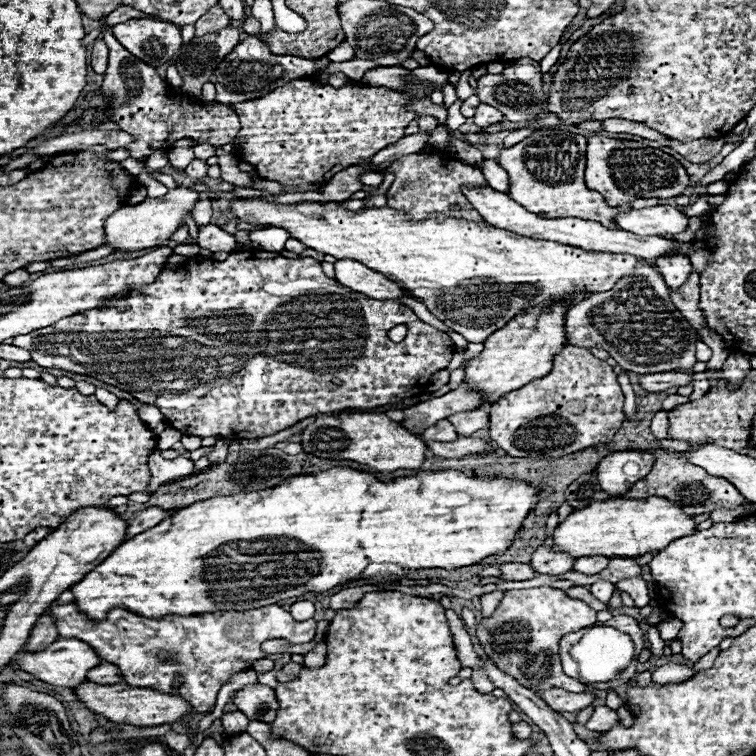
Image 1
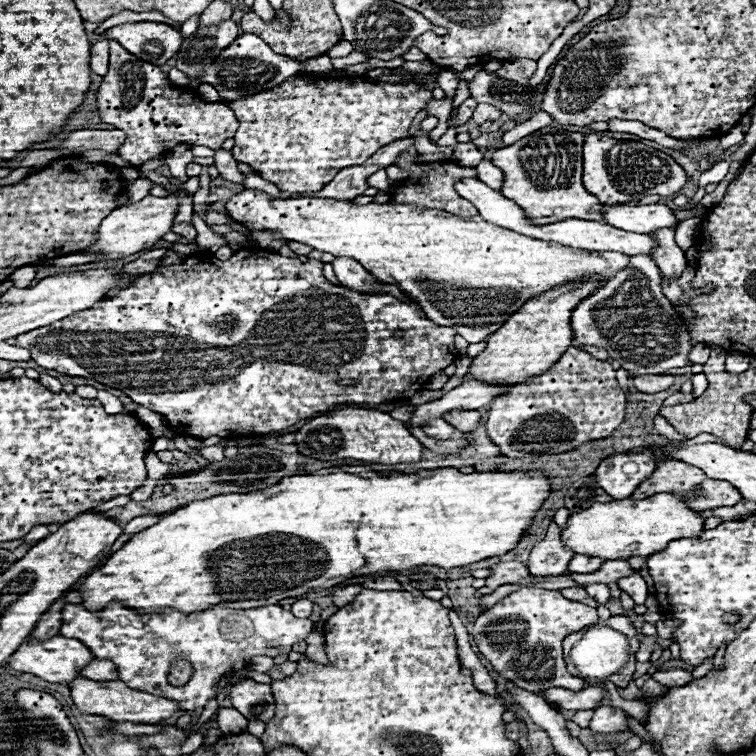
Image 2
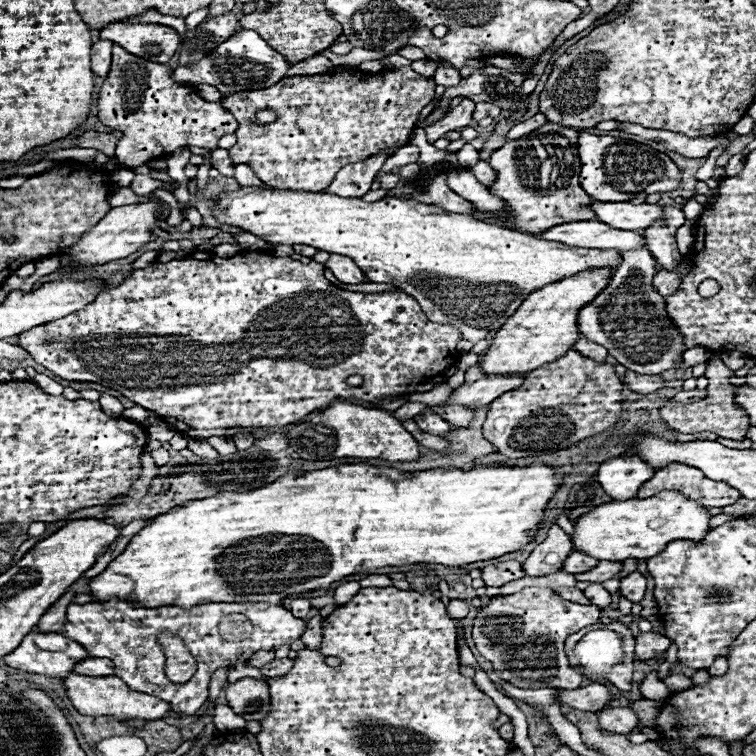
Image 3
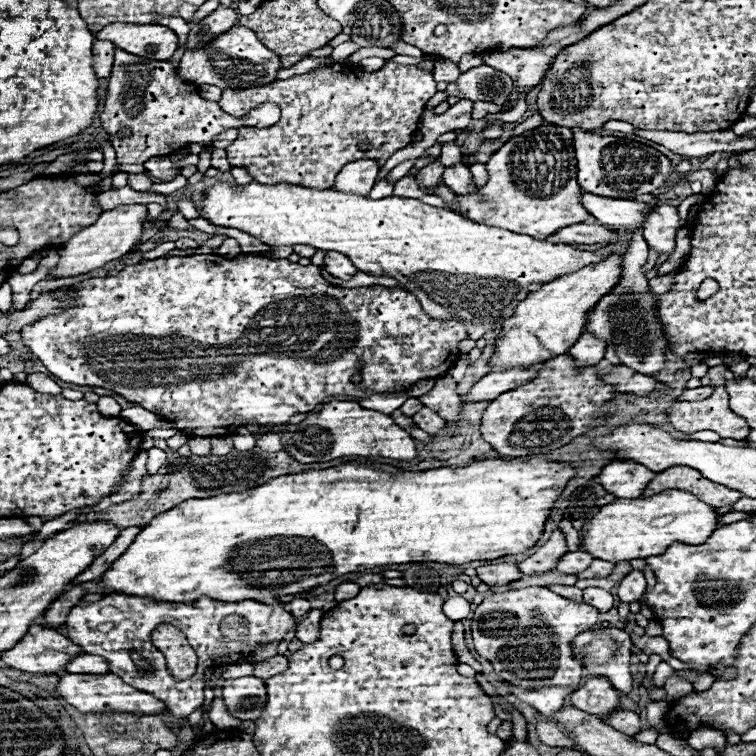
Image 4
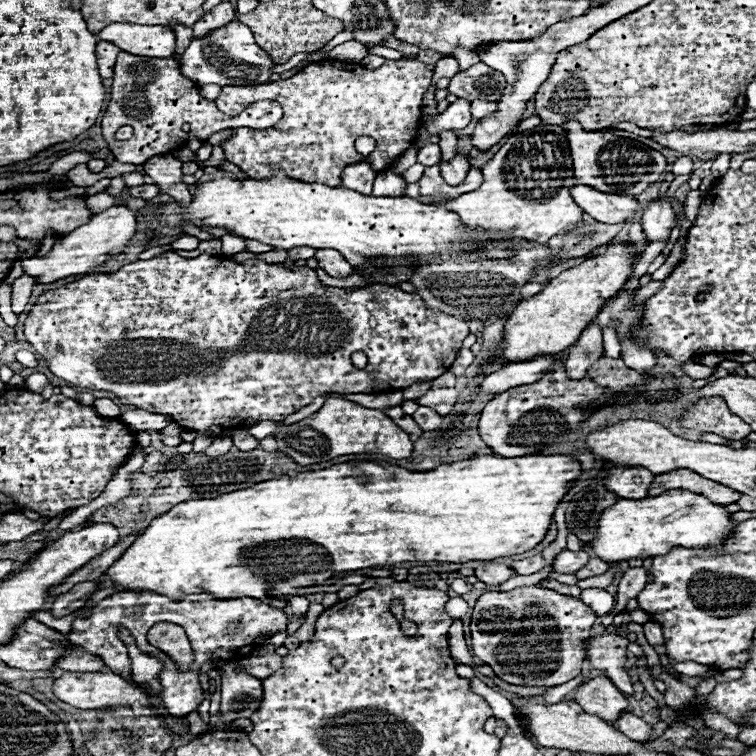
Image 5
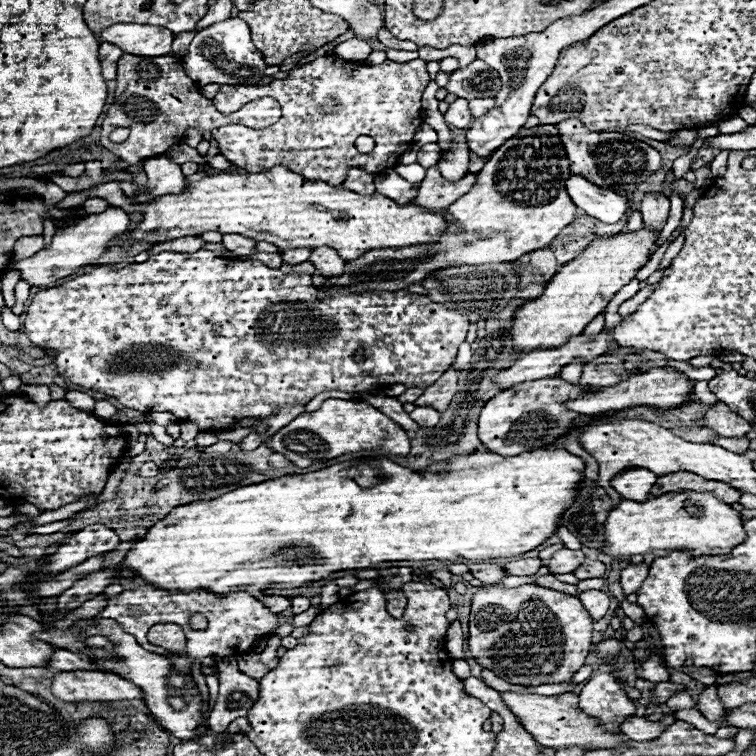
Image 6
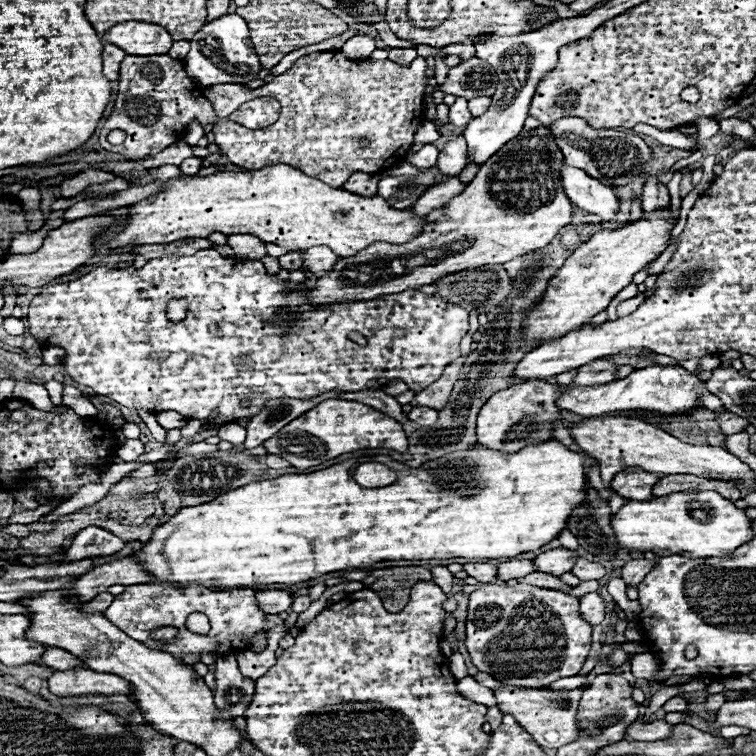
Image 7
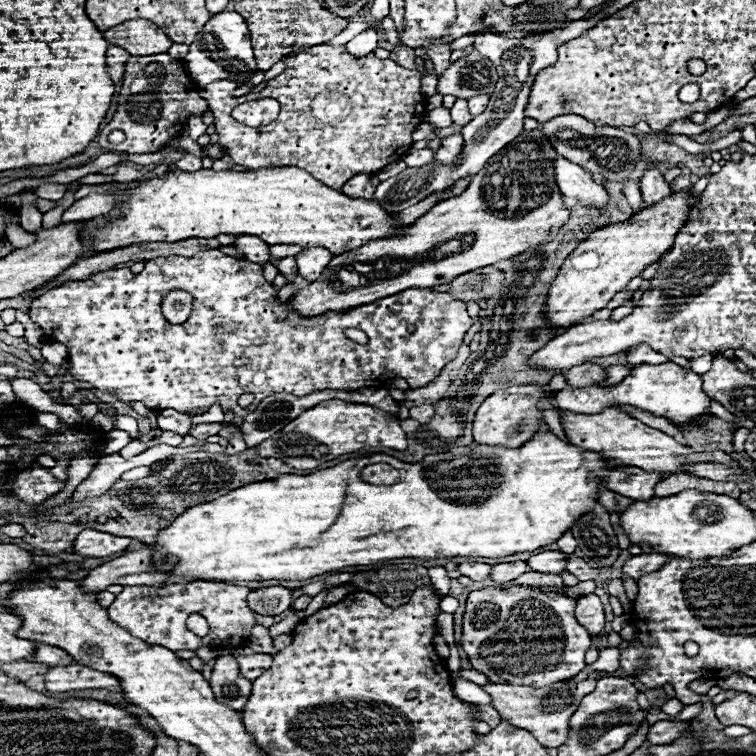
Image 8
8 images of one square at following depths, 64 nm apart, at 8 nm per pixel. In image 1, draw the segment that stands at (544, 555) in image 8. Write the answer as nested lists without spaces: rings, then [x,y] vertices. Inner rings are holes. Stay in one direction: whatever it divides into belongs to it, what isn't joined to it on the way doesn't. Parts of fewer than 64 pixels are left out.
[[[582,556],[582,558],[576,558],[574,570],[582,574],[594,574],[594,572],[602,572],[602,568],[606,568],[608,562],[610,558],[606,556]]]

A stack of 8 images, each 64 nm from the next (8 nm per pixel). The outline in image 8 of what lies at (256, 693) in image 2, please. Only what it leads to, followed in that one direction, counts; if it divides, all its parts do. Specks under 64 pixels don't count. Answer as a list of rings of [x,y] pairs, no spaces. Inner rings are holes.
[[[232,654],[216,658],[216,664],[212,668],[212,678],[210,678],[210,686],[216,694],[216,700],[240,712],[250,696],[250,684],[252,682],[240,674],[238,662],[234,660]]]

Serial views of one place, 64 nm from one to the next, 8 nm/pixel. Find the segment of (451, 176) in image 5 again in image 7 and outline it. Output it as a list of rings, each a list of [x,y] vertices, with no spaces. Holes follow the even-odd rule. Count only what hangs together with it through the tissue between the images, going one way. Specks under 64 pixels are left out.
[[[456,136],[444,144],[444,148],[440,150],[436,166],[442,172],[446,172],[448,176],[458,176],[464,170],[464,166],[466,166],[466,142],[462,136]]]

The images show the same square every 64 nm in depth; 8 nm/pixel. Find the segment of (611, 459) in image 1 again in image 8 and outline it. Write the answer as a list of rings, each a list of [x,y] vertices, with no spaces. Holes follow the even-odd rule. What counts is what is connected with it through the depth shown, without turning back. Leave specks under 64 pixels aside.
[[[542,424],[538,428],[538,432],[534,434],[534,440],[528,440],[526,444],[522,444],[520,448],[506,448],[506,446],[486,446],[486,444],[476,444],[472,442],[470,446],[460,446],[460,448],[452,448],[450,452],[442,452],[442,454],[428,454],[424,456],[418,464],[408,464],[402,462],[398,458],[386,456],[386,454],[374,454],[368,458],[360,458],[356,462],[354,468],[348,466],[348,462],[342,462],[338,466],[332,468],[324,468],[318,470],[314,474],[308,476],[296,476],[296,474],[282,474],[278,478],[272,480],[264,480],[264,482],[252,482],[246,484],[242,488],[236,488],[212,502],[204,502],[198,506],[188,508],[184,514],[180,514],[168,528],[164,528],[158,534],[158,542],[154,546],[154,552],[158,556],[158,560],[162,560],[162,556],[174,554],[178,556],[178,564],[174,566],[174,576],[194,576],[200,580],[208,580],[208,582],[250,582],[250,580],[308,580],[338,568],[346,568],[346,566],[366,566],[366,564],[374,564],[378,560],[390,560],[390,558],[422,558],[422,560],[430,560],[430,558],[454,558],[454,556],[464,556],[464,558],[502,558],[502,556],[510,556],[510,554],[518,554],[518,552],[532,552],[536,548],[542,548],[546,544],[556,542],[564,532],[568,532],[574,522],[578,520],[578,516],[590,512],[594,508],[594,504],[598,502],[600,494],[598,494],[598,482],[604,484],[608,490],[618,492],[626,498],[632,500],[650,500],[654,498],[654,486],[664,478],[662,472],[646,472],[634,466],[616,466],[610,468],[606,458],[598,452],[580,448],[580,446],[572,446],[564,440],[560,440],[556,434],[552,434],[552,430]],[[376,462],[384,462],[390,464],[392,468],[396,468],[402,474],[402,480],[398,484],[392,486],[374,486],[368,484],[360,478],[362,470],[368,464],[376,464]],[[446,502],[454,504],[456,510],[446,510]]]

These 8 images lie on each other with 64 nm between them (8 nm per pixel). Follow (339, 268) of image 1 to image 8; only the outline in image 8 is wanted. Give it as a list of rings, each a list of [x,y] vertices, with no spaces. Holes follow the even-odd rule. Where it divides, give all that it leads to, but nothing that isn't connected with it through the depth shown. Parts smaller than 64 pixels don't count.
[[[304,248],[302,252],[296,254],[296,264],[298,264],[298,274],[310,282],[318,280],[326,264],[334,258],[332,252],[326,252],[326,248]]]

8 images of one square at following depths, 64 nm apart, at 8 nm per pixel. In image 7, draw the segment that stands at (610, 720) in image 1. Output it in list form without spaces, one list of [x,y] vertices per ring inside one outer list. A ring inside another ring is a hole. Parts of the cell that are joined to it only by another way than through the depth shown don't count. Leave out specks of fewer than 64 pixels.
[[[656,720],[650,724],[642,724],[642,722],[634,722],[628,730],[626,736],[638,742],[656,742],[656,740],[666,740],[672,736],[672,724],[668,724],[666,720]]]

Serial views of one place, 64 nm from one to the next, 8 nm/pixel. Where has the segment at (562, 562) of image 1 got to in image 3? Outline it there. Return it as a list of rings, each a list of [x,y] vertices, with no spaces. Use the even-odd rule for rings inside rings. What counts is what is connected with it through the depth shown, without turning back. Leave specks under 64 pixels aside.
[[[552,526],[546,540],[536,546],[536,550],[522,564],[528,576],[546,576],[562,568],[562,560],[572,552],[570,536],[564,534],[560,526]]]

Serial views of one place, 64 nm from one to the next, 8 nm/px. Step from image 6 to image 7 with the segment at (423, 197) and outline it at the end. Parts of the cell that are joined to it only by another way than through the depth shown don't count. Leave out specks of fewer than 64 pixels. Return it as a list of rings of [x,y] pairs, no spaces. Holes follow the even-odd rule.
[[[450,178],[448,182],[442,182],[434,188],[428,188],[420,198],[418,202],[412,206],[412,212],[416,216],[426,216],[432,208],[438,208],[442,204],[446,204],[452,196],[458,196],[460,192],[464,192],[464,184],[460,184],[458,178]]]

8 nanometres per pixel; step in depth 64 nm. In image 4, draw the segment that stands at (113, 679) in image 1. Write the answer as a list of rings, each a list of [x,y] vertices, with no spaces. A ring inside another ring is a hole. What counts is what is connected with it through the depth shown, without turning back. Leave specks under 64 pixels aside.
[[[86,654],[72,658],[64,670],[70,674],[108,674],[110,672],[102,656],[86,656]]]

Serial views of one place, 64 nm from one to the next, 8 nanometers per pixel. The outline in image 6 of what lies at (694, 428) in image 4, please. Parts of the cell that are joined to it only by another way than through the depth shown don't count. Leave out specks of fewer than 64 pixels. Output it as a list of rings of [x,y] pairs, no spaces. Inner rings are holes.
[[[718,402],[716,406],[708,406],[702,426],[712,428],[718,436],[726,436],[726,438],[744,436],[752,430],[752,426],[746,420],[742,420],[740,416],[730,412],[730,408],[726,408],[726,404],[722,404],[722,402]]]

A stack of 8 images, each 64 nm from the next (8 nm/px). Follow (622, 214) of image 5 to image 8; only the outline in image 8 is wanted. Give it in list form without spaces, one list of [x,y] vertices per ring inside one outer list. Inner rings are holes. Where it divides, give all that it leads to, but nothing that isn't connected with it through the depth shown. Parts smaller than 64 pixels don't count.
[[[556,156],[554,160],[554,176],[564,196],[578,198],[584,204],[592,204],[592,206],[602,206],[608,202],[606,190],[600,184],[596,184],[584,168],[568,162],[562,156]]]

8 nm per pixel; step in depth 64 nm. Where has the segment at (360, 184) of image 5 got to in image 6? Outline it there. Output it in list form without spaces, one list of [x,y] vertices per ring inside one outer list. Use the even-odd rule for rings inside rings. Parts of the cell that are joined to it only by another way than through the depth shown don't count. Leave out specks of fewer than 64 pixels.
[[[350,168],[350,174],[348,174],[346,182],[342,184],[342,188],[358,192],[362,196],[370,196],[370,194],[376,192],[376,188],[374,188],[374,176],[370,176],[362,168]]]

